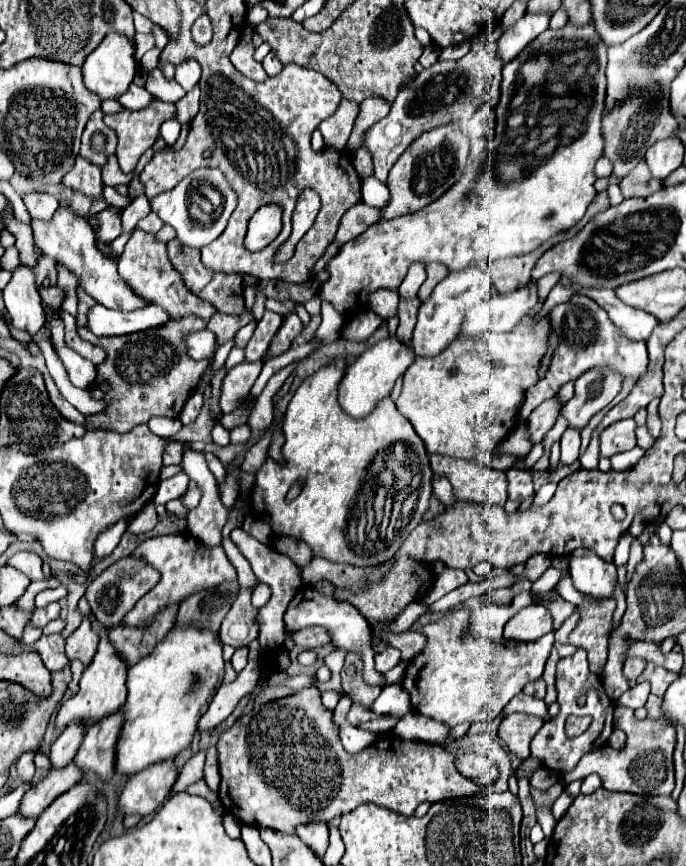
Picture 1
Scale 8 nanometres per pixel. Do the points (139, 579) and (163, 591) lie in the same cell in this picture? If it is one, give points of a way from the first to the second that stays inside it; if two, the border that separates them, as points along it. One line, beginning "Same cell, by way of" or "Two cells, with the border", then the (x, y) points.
Two cells, with the border (124, 616), (160, 579), (160, 573), (156, 569), (153, 569), (143, 560), (135, 559), (131, 556)

